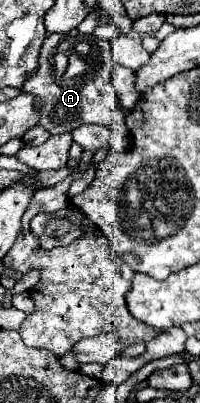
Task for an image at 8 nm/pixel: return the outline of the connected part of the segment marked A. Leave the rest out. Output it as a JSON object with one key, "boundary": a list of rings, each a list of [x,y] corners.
{"boundary":[[[78,29],[68,33],[48,35],[42,43],[38,69],[26,79],[24,91],[40,99],[40,127],[50,135],[74,131],[84,123],[108,125],[112,131],[112,151],[126,151],[130,147],[130,133],[124,115],[118,109],[118,97],[110,85],[110,73],[116,65],[110,41],[84,35]]]}

